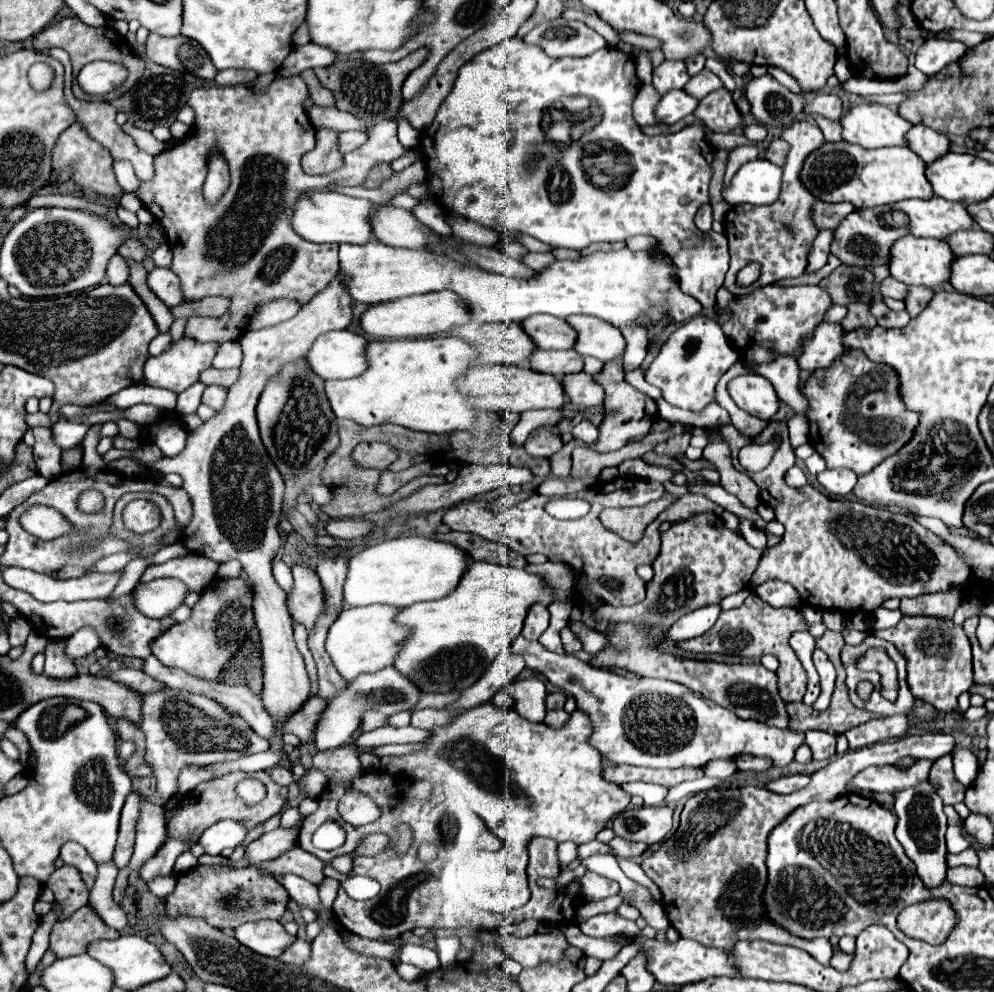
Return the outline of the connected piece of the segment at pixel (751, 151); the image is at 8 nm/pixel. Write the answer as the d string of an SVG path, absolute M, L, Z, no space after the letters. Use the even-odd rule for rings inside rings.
M742 145L742 147L736 147L732 153L730 153L730 159L728 159L728 167L724 174L724 185L723 188L726 188L731 179L734 177L734 174L748 161L754 161L758 157L758 149L754 145Z

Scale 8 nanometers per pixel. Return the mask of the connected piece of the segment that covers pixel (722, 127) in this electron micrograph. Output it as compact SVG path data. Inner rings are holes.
M718 89L706 95L694 111L712 131L716 133L732 133L744 125L742 113L736 109L732 95L728 89Z

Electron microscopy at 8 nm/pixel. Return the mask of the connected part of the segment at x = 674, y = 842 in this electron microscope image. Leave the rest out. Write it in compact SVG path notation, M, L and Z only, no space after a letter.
M922 733L856 749L816 771L808 787L790 795L780 795L756 785L696 793L682 809L678 831L668 837L652 857L642 861L642 869L662 891L662 907L668 913L670 925L678 929L680 937L694 939L708 947L728 949L734 941L772 941L804 949L816 961L828 965L832 947L826 937L804 941L764 917L762 895L768 879L768 833L784 821L792 809L808 801L832 801L844 795L846 783L870 765L894 765L902 757L938 759L950 753L954 745L956 739L948 733Z

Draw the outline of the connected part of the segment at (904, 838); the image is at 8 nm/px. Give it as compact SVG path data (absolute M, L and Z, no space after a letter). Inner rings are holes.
M926 781L916 787L896 791L894 793L896 803L894 811L898 815L898 825L896 825L896 839L900 845L906 849L906 855L914 861L916 871L920 879L926 883L926 887L936 887L946 879L946 843L944 843L944 833L946 833L946 815L942 811L942 799L938 797L936 789Z

